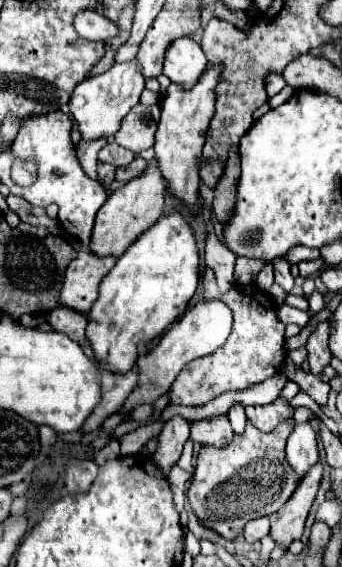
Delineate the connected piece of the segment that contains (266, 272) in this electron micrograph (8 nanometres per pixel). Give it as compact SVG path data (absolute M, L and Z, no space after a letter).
M265 263L257 275L257 283L263 291L269 291L273 285L273 263Z

